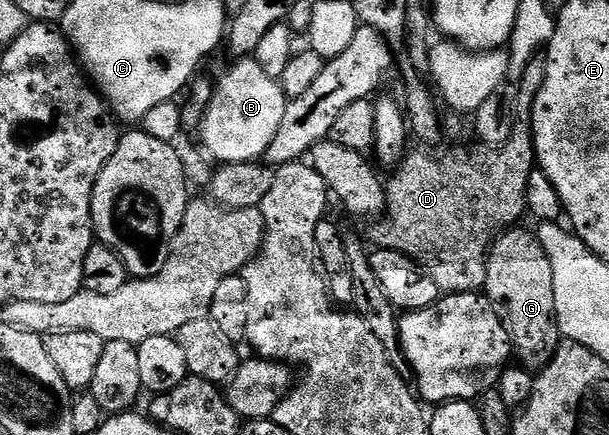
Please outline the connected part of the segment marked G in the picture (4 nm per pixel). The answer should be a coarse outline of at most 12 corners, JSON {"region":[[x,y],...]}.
{"region":[[537,234],[492,242],[483,292],[515,360],[539,371],[562,340]]}

